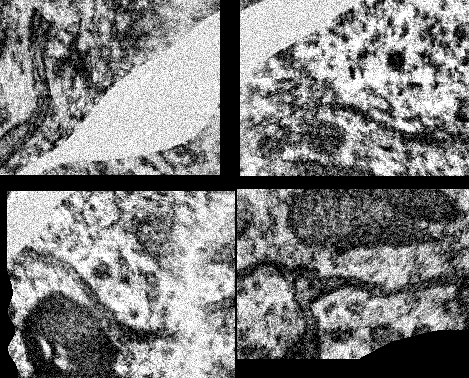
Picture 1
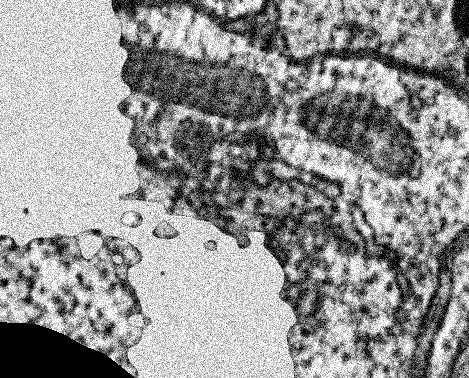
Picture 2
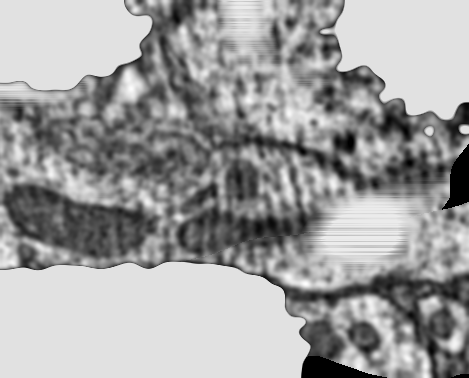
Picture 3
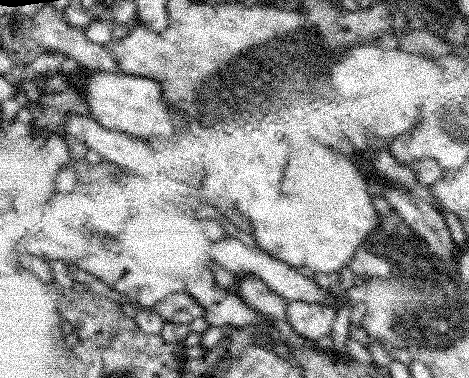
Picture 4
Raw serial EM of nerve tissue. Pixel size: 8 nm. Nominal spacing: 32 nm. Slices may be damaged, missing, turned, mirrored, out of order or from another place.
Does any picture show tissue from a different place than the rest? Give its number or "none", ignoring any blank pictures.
4

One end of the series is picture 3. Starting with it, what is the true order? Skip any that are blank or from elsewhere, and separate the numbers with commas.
3, 2, 1

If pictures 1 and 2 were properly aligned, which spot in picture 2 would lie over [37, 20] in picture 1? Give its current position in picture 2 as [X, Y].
[437, 321]

